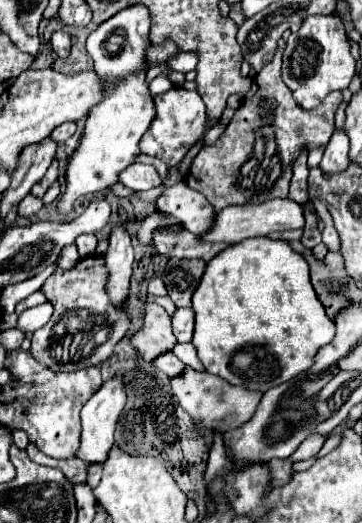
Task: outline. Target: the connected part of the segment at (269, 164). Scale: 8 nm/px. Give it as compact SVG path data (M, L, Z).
M280 39L272 61L266 63L254 77L258 87L246 95L222 137L218 137L216 143L200 149L192 163L190 175L186 177L186 183L200 191L216 211L228 205L262 203L268 199L288 197L292 165L302 145L314 149L320 145L324 147L330 141L334 131L334 113L342 101L342 93L328 93L318 109L302 109L280 77L284 47L286 41Z

